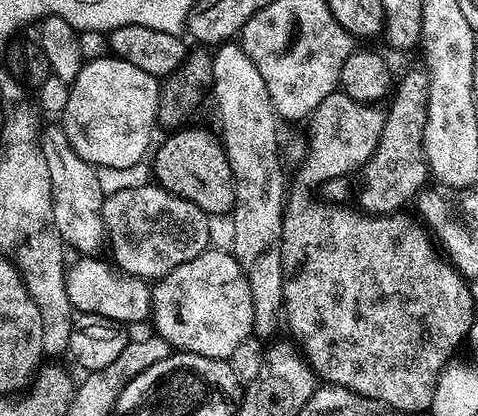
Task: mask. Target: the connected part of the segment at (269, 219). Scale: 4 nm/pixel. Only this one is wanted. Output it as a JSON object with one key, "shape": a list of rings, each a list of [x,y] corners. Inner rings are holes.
{"shape":[[[225,42],[217,46],[212,56],[211,94],[216,99],[216,109],[220,119],[220,138],[227,151],[227,161],[230,163],[232,180],[235,183],[235,207],[230,214],[232,220],[232,246],[230,251],[246,280],[253,309],[253,334],[258,338],[270,336],[276,327],[283,306],[284,272],[281,269],[281,219],[283,217],[286,188],[284,189],[284,173],[280,167],[278,155],[278,118],[273,111],[266,90],[266,83],[258,69],[246,55],[239,42]]]}

